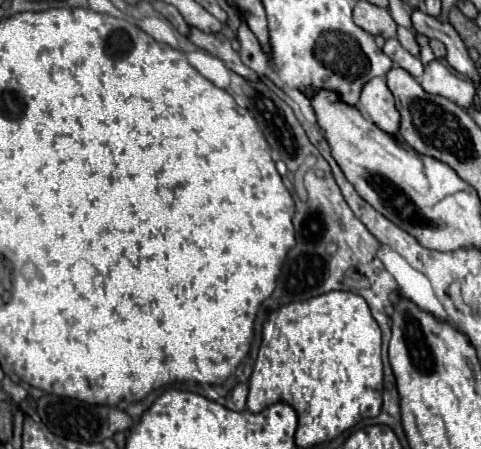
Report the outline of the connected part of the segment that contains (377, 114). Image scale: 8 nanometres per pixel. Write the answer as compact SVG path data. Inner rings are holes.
M374 77L372 81L368 81L368 85L364 85L358 105L380 129L396 135L400 115L394 107L394 97L384 77Z

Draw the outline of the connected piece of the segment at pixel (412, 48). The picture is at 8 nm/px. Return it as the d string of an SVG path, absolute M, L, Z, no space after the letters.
M398 27L398 41L402 43L402 47L406 51L410 51L414 57L420 57L420 45L416 41L416 35L412 29L406 29L406 27Z

